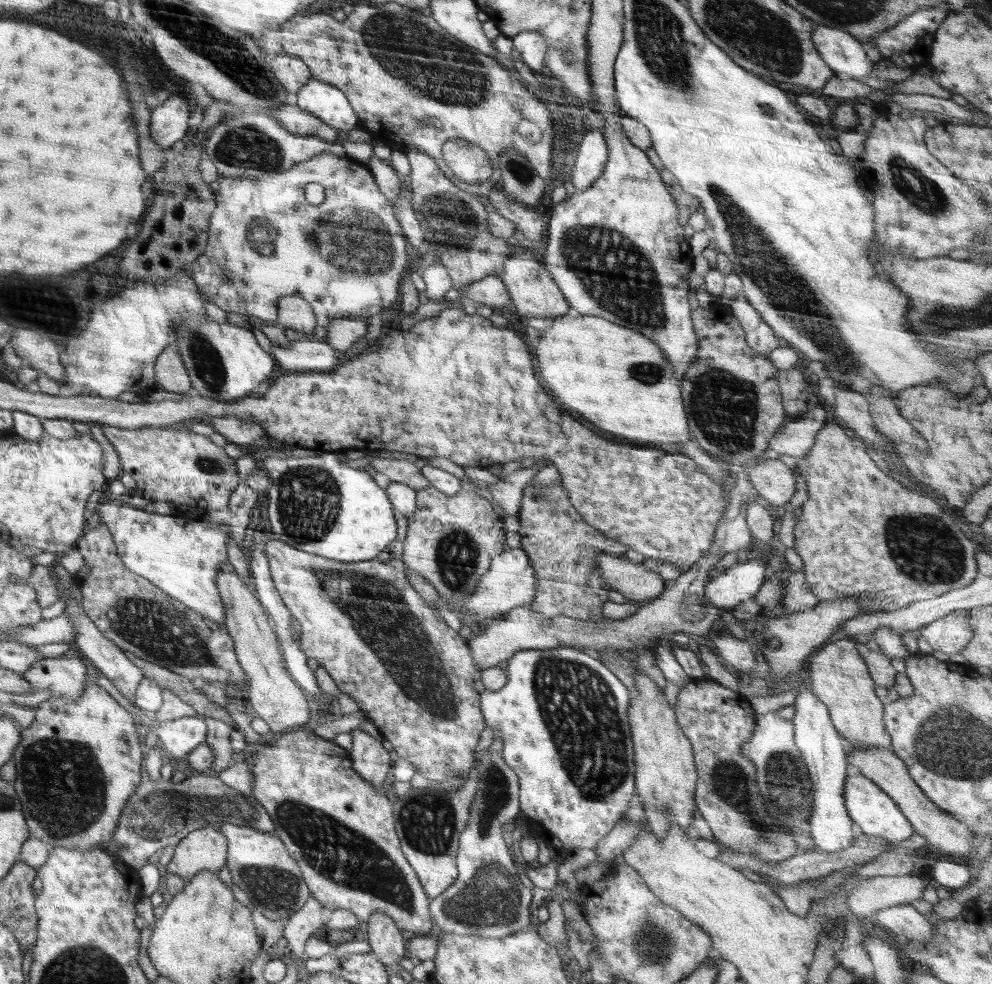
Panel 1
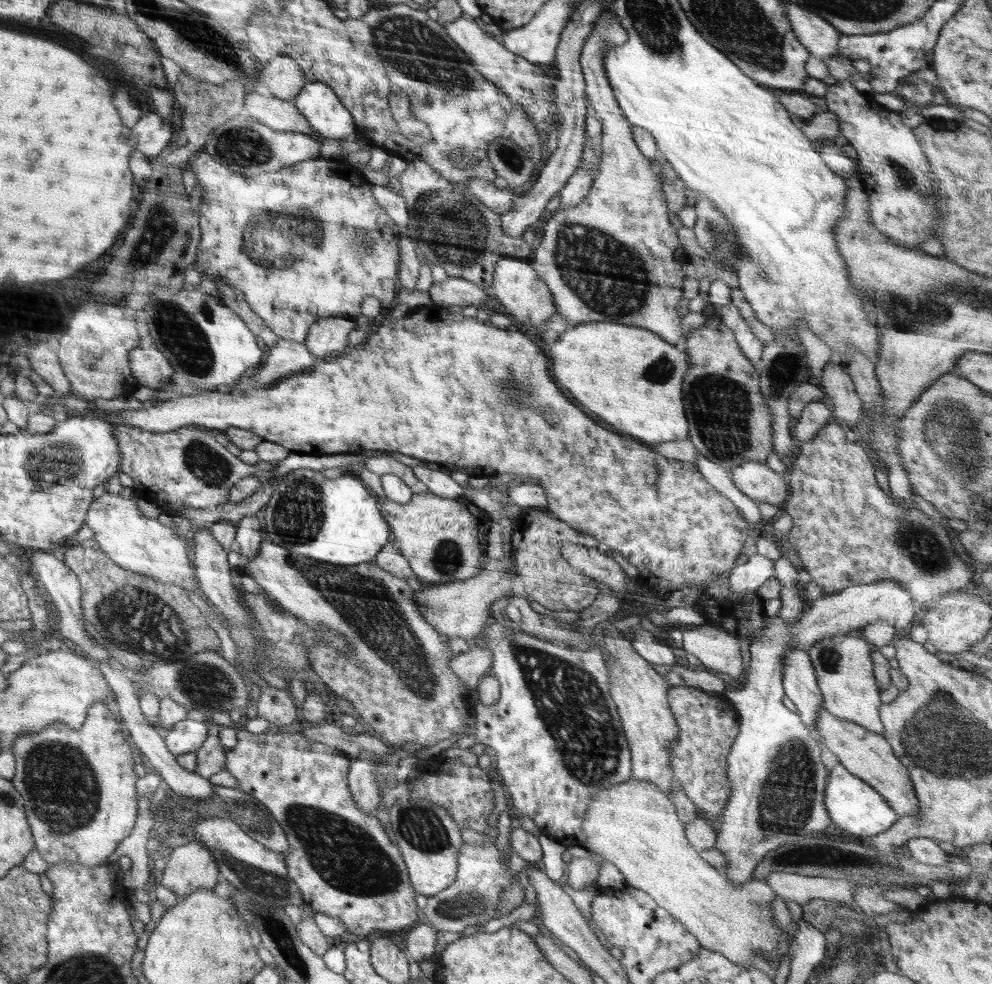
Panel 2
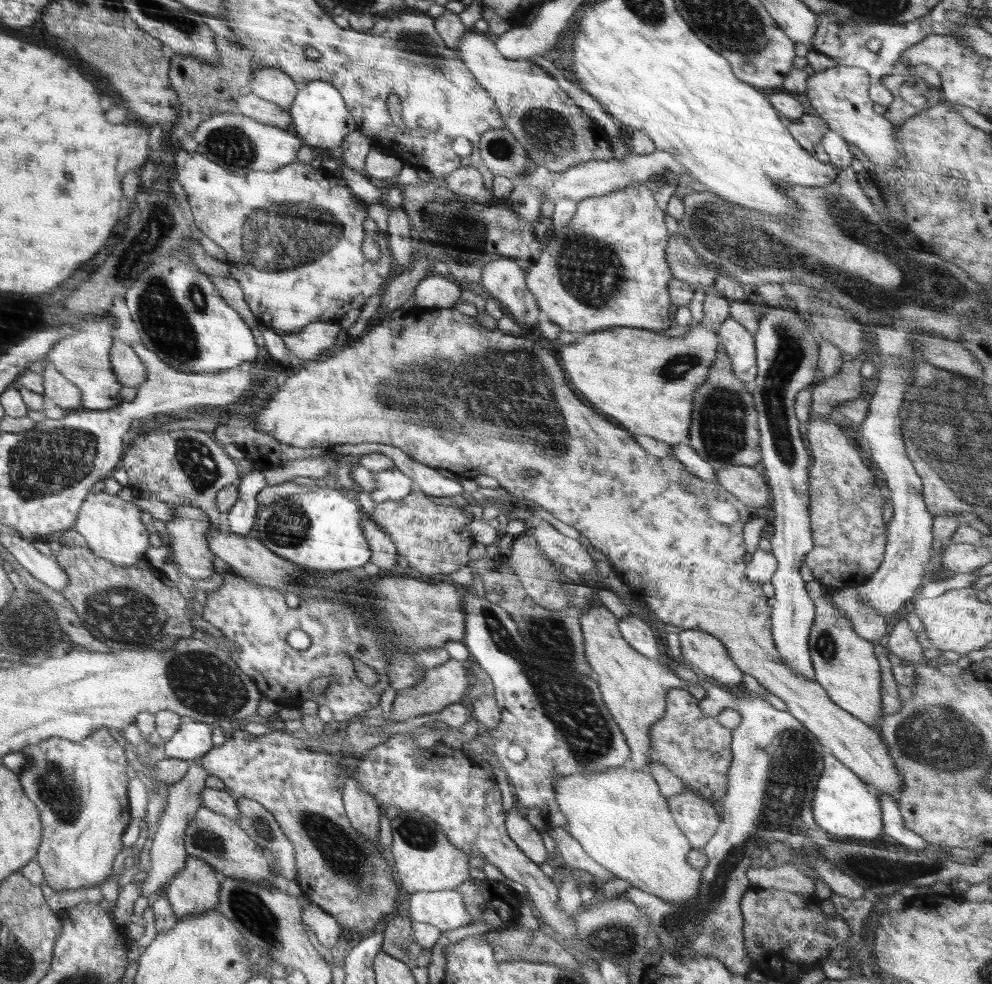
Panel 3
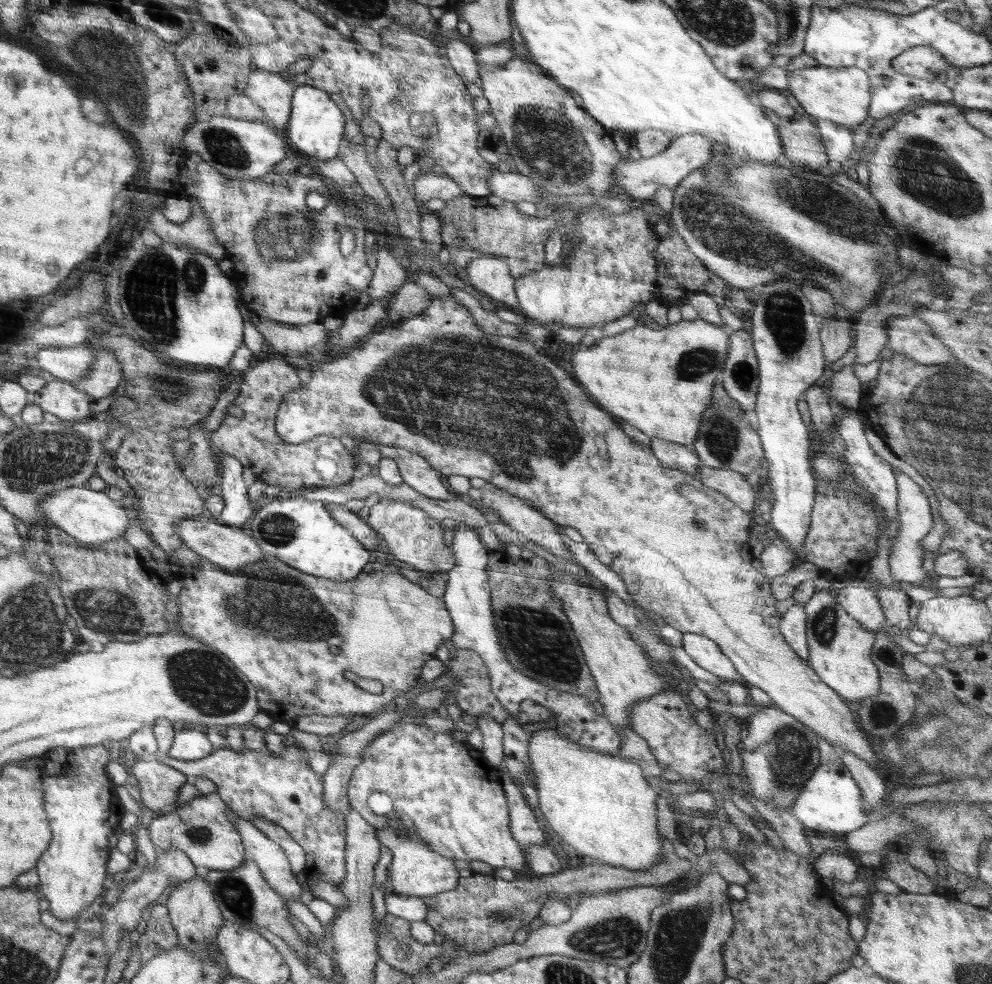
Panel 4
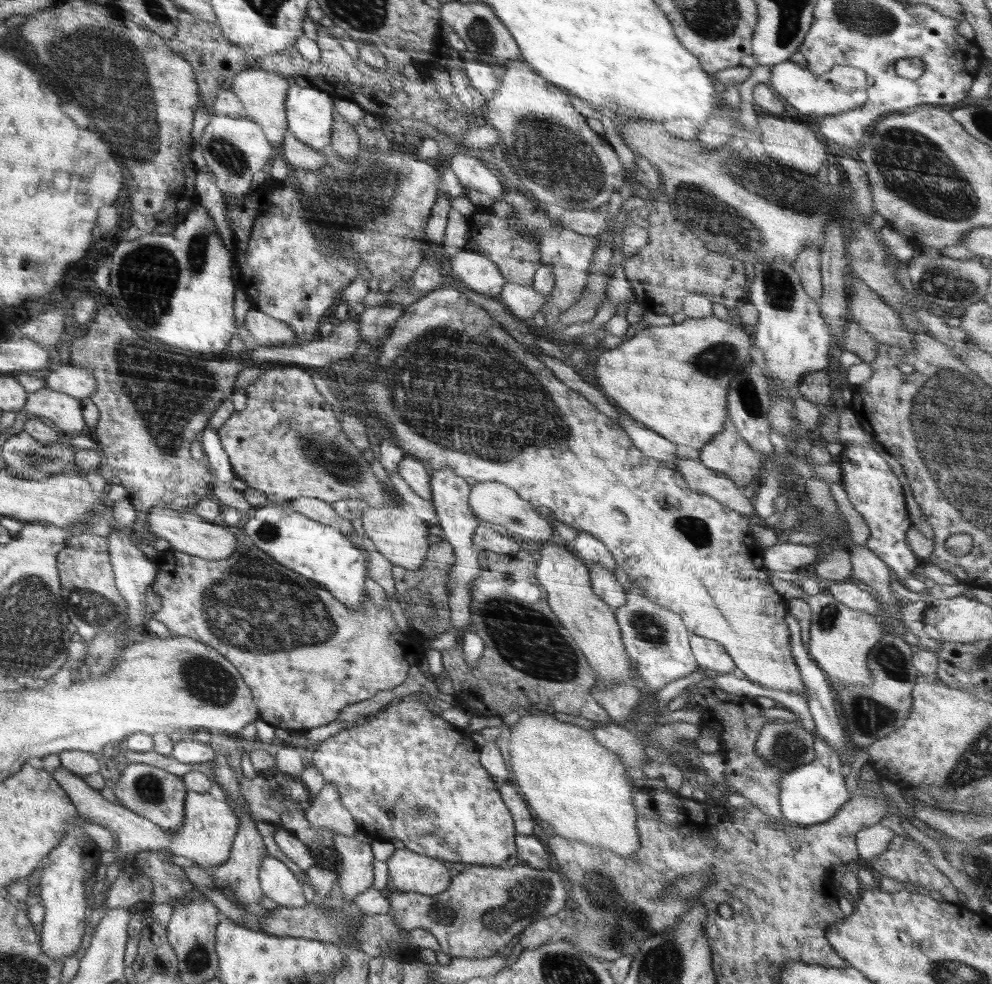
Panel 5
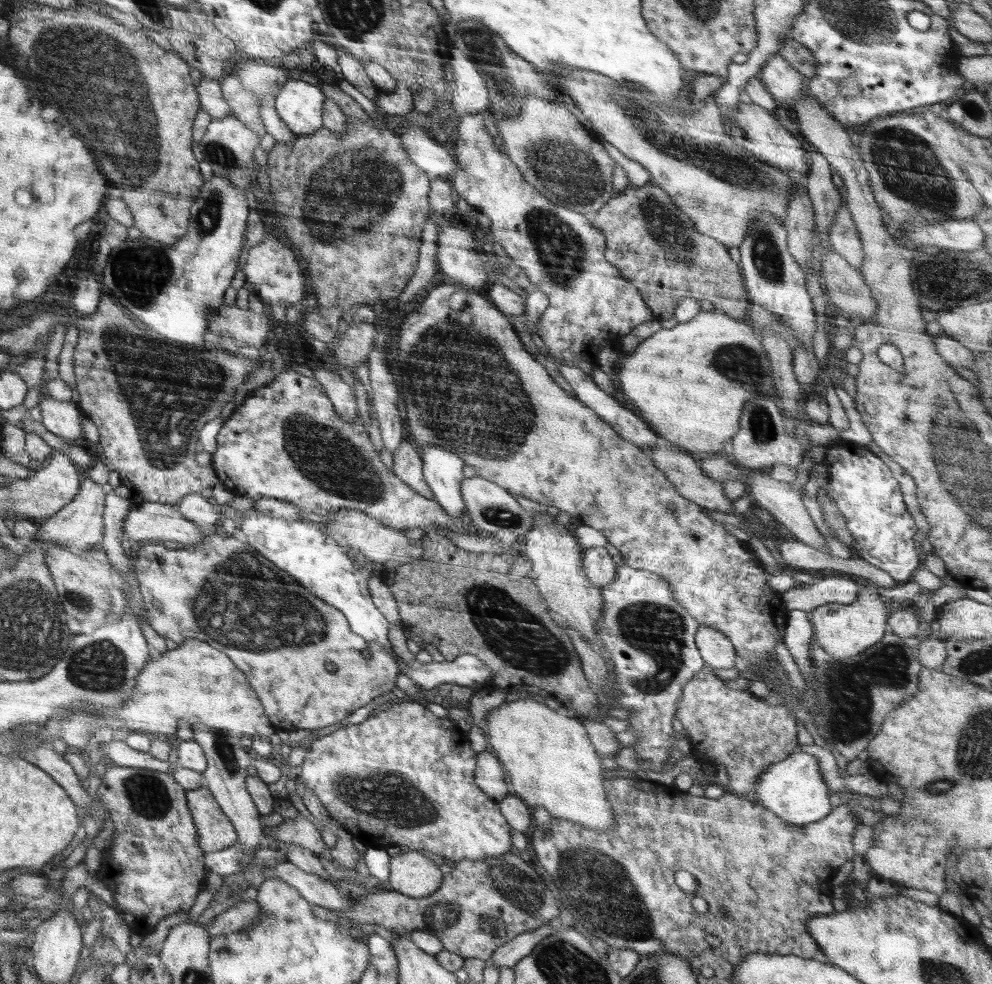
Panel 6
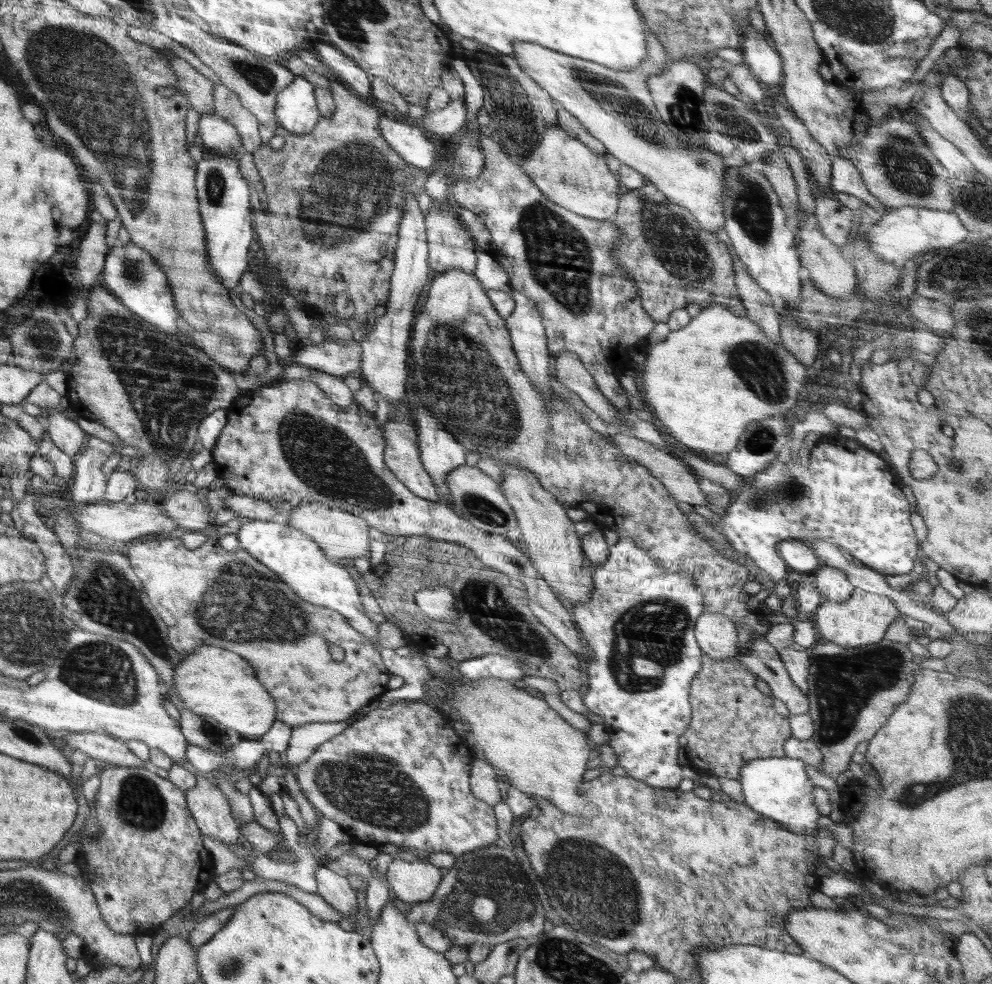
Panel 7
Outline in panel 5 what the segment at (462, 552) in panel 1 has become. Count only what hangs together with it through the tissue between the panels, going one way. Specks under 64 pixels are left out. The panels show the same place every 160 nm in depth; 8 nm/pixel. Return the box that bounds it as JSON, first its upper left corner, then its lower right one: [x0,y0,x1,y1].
[361,507,428,570]

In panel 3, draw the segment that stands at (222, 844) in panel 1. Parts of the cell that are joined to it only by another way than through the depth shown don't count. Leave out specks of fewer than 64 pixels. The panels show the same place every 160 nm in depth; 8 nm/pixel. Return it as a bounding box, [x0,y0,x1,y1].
[166,855,221,918]

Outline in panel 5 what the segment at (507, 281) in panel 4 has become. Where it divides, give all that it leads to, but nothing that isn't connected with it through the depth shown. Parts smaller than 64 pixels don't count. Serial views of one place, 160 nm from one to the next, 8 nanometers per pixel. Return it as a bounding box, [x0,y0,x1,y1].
[451,250,506,295]

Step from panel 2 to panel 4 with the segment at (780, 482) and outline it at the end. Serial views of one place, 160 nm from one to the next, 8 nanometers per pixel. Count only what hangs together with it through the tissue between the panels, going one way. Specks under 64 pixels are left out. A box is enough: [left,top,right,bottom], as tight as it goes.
[697,467,758,512]

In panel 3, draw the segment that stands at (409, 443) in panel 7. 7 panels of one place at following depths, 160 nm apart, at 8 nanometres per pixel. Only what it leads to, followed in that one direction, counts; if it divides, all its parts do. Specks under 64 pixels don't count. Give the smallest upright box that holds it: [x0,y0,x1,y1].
[332,442,464,496]

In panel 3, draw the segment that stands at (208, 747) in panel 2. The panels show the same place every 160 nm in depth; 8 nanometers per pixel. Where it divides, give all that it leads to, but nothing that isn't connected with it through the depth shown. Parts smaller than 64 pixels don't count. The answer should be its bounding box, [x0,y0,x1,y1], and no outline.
[141,758,208,898]

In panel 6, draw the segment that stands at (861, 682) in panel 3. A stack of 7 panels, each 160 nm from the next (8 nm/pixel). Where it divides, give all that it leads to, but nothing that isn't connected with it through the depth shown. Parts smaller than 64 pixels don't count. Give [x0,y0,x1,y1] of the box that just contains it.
[808,590,889,659]

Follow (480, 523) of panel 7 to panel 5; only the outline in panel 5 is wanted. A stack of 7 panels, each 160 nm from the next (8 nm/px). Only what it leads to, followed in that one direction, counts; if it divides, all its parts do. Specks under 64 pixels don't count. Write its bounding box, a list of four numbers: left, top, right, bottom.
[469,481,556,545]

